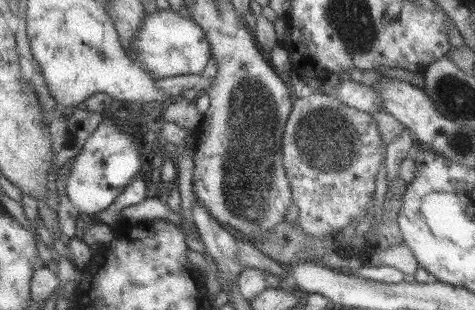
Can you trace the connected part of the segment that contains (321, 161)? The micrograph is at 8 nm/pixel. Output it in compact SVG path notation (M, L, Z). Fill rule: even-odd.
M311 93L308 97L294 101L283 133L282 147L283 167L291 187L291 201L298 207L296 222L302 231L316 239L323 239L351 223L359 223L368 215L368 205L373 201L376 187L376 174L385 161L387 148L372 114L347 107L330 95Z

